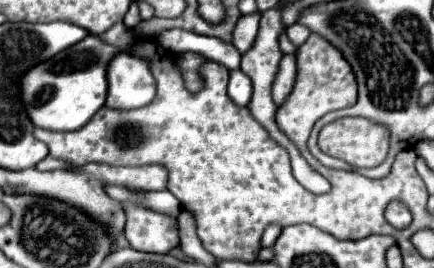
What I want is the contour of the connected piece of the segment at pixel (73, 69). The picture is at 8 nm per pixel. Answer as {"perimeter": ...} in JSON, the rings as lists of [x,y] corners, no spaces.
{"perimeter":[[[90,34],[54,58],[26,70],[22,78],[18,78],[18,88],[30,122],[36,128],[54,132],[82,128],[106,100],[106,66],[114,54],[118,54],[118,48]]]}

